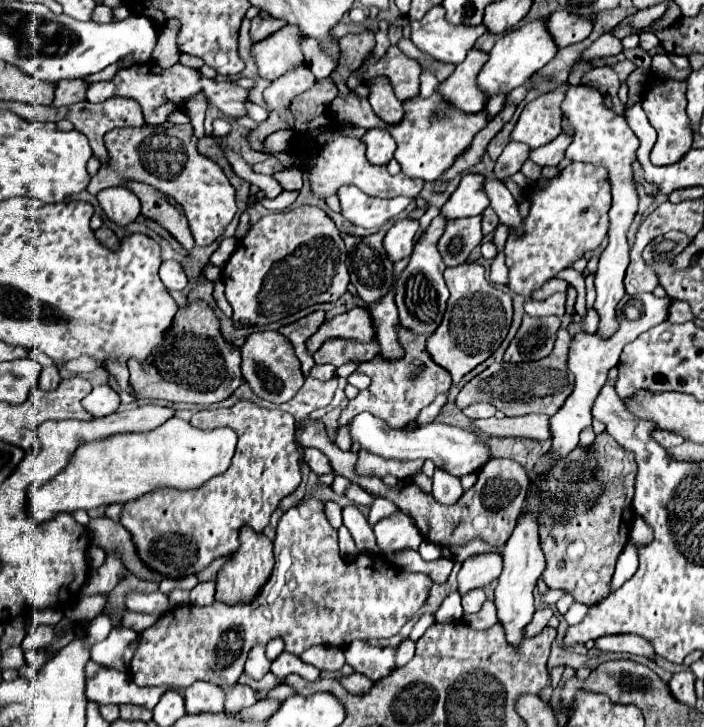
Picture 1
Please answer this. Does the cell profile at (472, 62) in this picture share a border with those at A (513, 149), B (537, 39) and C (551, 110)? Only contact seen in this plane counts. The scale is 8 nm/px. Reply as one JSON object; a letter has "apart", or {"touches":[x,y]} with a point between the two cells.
{"A":"apart","B":{"touches":[477,77]},"C":"apart"}

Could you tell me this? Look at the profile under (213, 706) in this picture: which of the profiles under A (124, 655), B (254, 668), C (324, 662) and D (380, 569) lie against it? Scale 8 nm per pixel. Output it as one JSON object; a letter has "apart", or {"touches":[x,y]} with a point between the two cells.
{"A":"apart","B":"apart","C":"apart","D":{"touches":[205,682]}}

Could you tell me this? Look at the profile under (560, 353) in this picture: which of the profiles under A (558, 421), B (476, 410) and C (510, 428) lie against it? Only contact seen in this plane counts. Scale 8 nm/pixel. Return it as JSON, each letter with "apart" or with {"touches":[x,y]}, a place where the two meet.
{"A":{"touches":[570,373]},"B":{"touches":[481,401]},"C":{"touches":[528,414]}}

